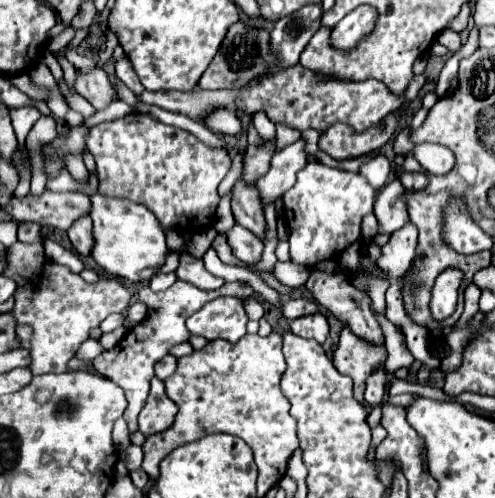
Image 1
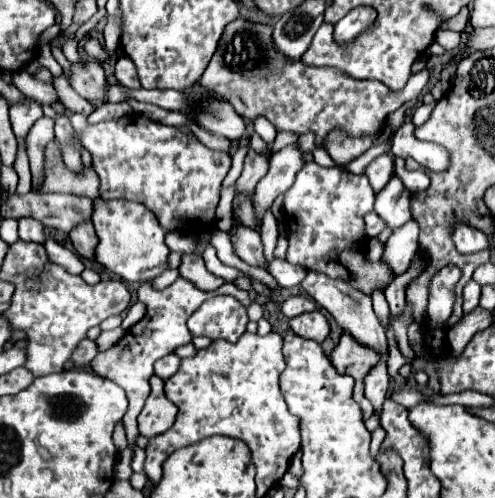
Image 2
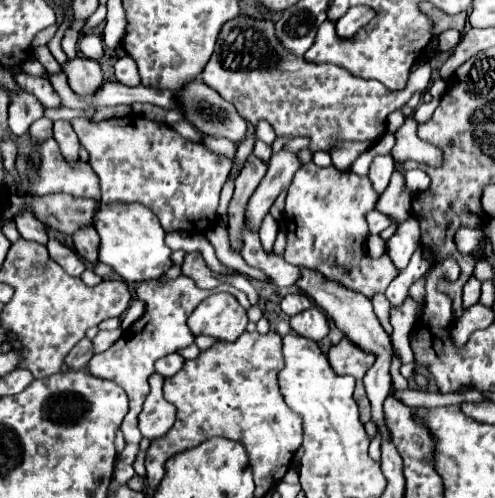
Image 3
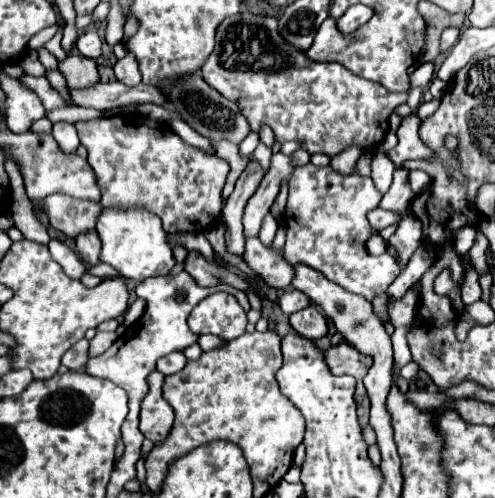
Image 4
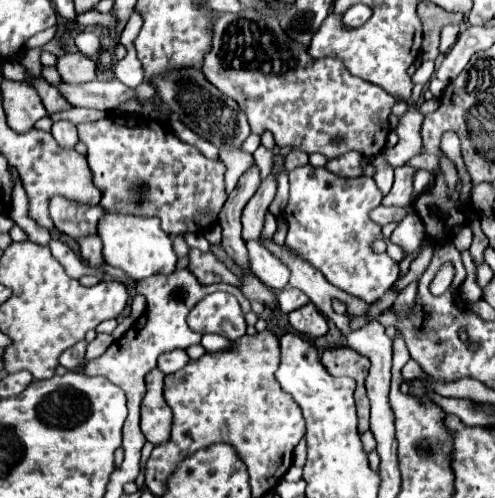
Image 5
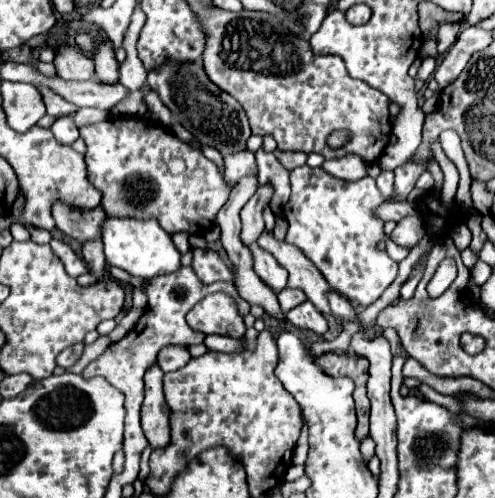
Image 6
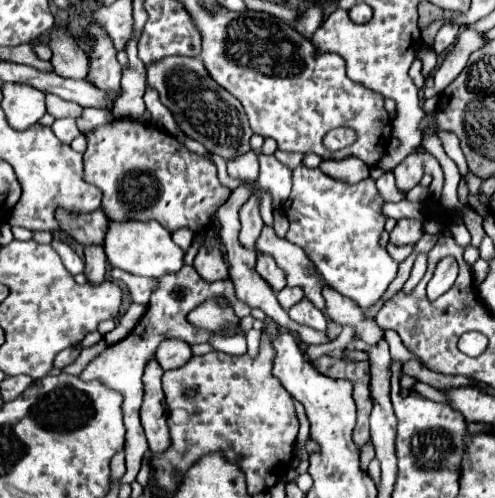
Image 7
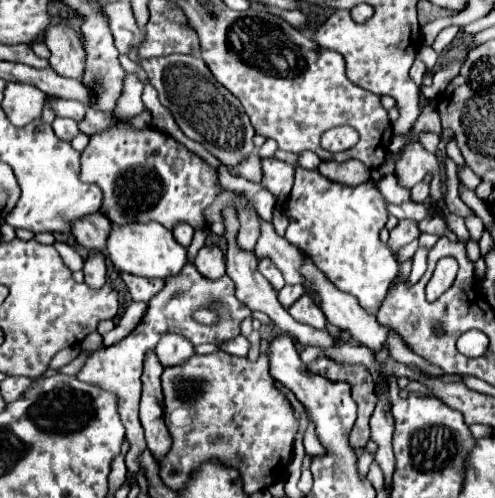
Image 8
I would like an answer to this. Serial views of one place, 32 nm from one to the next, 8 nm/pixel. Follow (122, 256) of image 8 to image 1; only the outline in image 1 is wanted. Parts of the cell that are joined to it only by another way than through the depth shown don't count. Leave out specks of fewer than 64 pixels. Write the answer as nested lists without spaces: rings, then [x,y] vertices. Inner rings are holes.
[[[102,194],[90,196],[92,200],[92,220],[94,220],[94,248],[92,258],[112,276],[120,276],[128,282],[146,282],[160,272],[166,262],[168,246],[164,242],[164,230],[156,216],[148,208],[124,200],[108,198]]]

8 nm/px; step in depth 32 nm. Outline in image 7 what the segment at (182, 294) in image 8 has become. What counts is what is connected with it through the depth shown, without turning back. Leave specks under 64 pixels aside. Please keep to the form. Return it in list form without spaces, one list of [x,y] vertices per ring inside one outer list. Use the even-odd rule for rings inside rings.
[[[184,266],[180,272],[176,272],[176,276],[162,276],[158,280],[158,288],[152,292],[150,302],[148,302],[148,310],[146,314],[140,318],[140,322],[136,324],[136,328],[118,344],[108,346],[106,350],[102,350],[94,360],[88,362],[88,366],[80,372],[80,380],[100,380],[104,382],[104,386],[116,390],[122,394],[122,416],[124,416],[124,426],[126,426],[126,474],[120,480],[122,482],[132,482],[136,480],[136,474],[140,470],[142,464],[142,456],[148,450],[148,442],[140,424],[140,404],[142,404],[142,374],[144,374],[144,366],[146,362],[154,356],[158,344],[168,338],[168,336],[178,336],[182,340],[186,340],[188,344],[202,344],[208,342],[214,334],[220,336],[234,336],[236,328],[234,326],[224,326],[220,332],[208,332],[204,328],[196,328],[194,324],[188,322],[188,312],[192,312],[196,306],[204,304],[210,298],[224,298],[228,302],[230,308],[234,308],[236,318],[244,318],[250,314],[248,304],[242,304],[236,294],[234,294],[234,284],[232,280],[220,280],[220,282],[206,282],[198,276],[198,272],[194,270],[194,266]]]

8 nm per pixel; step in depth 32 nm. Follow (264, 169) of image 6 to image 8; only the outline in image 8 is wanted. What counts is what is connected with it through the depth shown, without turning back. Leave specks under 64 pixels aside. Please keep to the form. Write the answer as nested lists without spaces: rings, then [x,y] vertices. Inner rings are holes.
[[[278,158],[262,160],[262,168],[264,168],[262,186],[268,188],[276,196],[278,204],[282,204],[294,186],[294,170],[296,168]]]

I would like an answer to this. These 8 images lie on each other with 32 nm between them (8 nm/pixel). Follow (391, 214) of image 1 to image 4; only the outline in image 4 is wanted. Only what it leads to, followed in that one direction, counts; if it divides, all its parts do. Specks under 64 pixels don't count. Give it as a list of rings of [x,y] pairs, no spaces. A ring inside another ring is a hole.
[[[396,168],[394,170],[394,182],[390,190],[384,194],[380,208],[384,210],[396,210],[402,216],[406,216],[406,210],[410,206],[410,198],[414,198],[414,192],[408,184],[408,170],[406,168]]]

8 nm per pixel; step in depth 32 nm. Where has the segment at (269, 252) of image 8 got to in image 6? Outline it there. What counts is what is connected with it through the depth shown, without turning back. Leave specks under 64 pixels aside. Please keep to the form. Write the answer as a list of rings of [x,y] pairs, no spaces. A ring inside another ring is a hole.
[[[268,230],[262,232],[262,236],[258,238],[258,244],[266,252],[270,252],[278,260],[280,266],[284,266],[288,270],[288,286],[304,290],[306,298],[322,314],[330,316],[326,292],[330,292],[332,288],[328,286],[324,276],[316,270],[316,266],[298,248],[292,248],[292,244],[288,244],[284,240],[276,240],[274,234]]]

